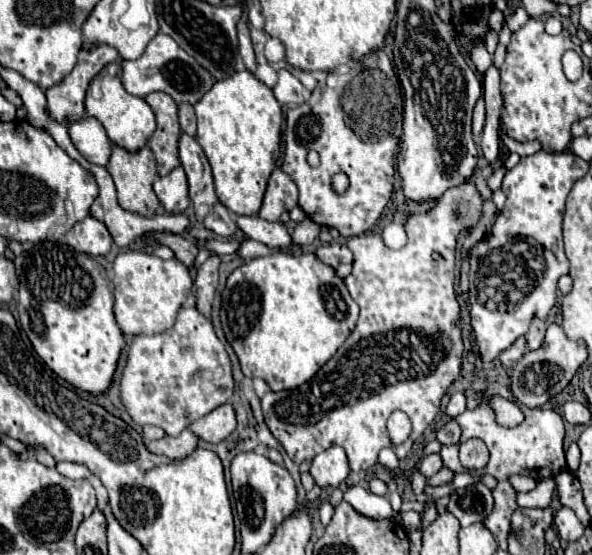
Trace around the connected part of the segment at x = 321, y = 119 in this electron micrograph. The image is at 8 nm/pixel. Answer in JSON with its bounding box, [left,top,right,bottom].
[281,49,403,237]

